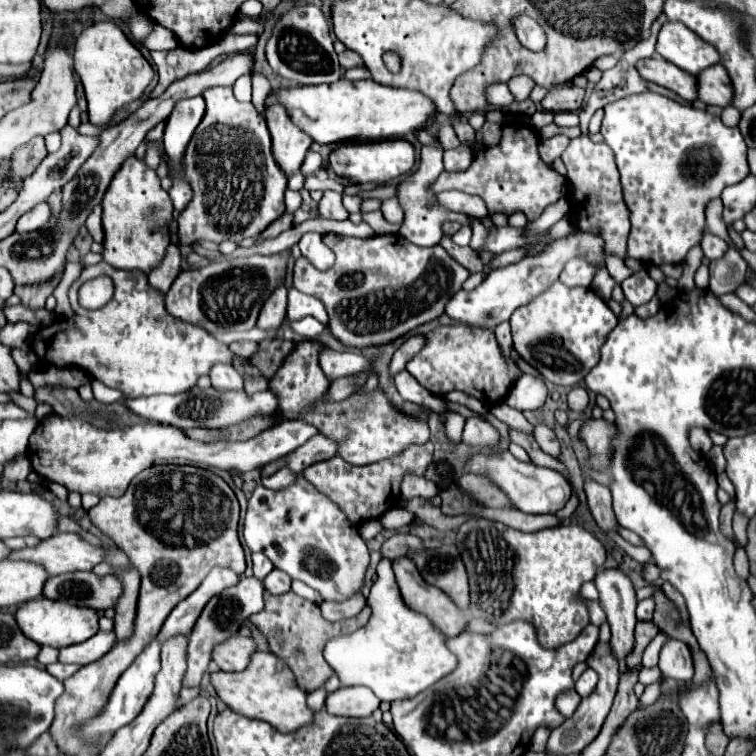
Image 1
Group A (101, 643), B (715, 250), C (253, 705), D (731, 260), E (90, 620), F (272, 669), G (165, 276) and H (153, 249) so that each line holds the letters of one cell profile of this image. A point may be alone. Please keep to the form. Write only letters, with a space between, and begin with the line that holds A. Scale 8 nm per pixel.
A
B
C F
D
E
G
H

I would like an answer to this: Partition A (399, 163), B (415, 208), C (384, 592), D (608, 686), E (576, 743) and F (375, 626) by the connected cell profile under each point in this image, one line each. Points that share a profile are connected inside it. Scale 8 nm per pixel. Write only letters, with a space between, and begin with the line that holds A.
A
B
C F
D E

